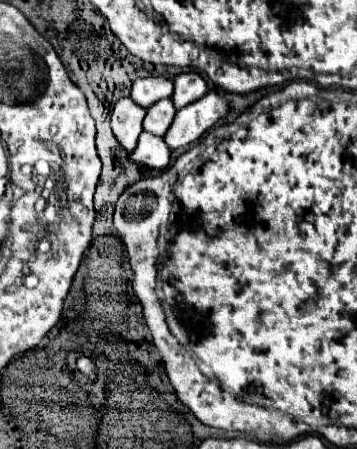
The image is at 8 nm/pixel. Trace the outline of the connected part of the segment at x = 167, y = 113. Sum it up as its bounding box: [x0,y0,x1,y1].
[142,98,176,136]

